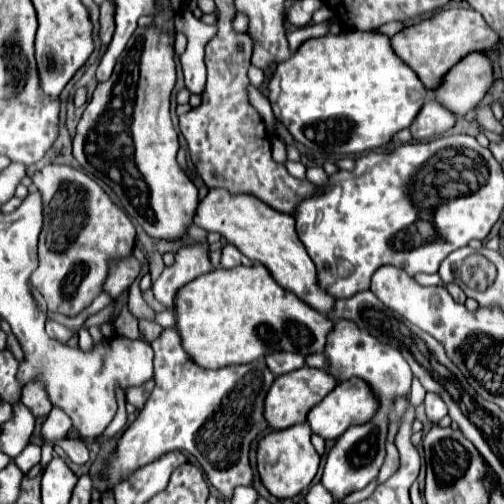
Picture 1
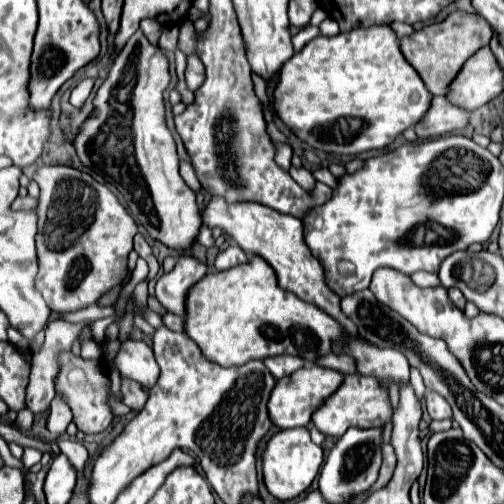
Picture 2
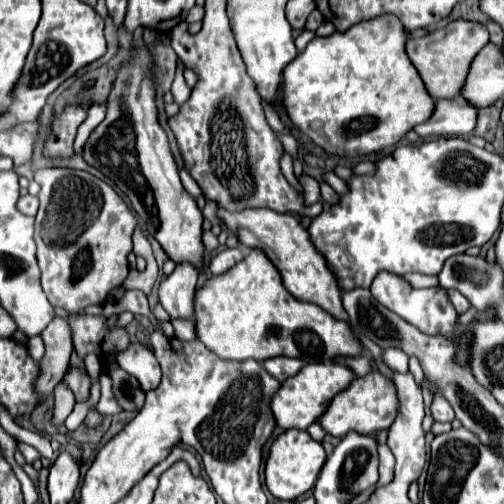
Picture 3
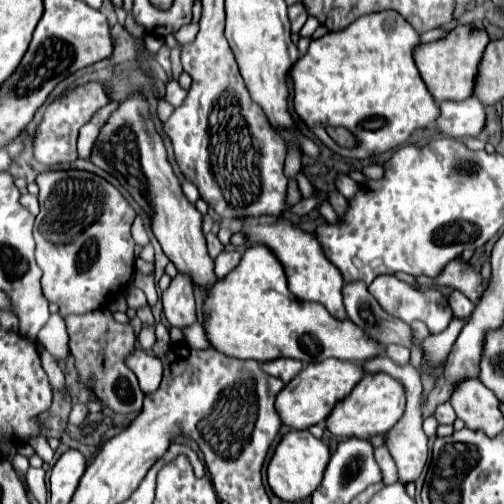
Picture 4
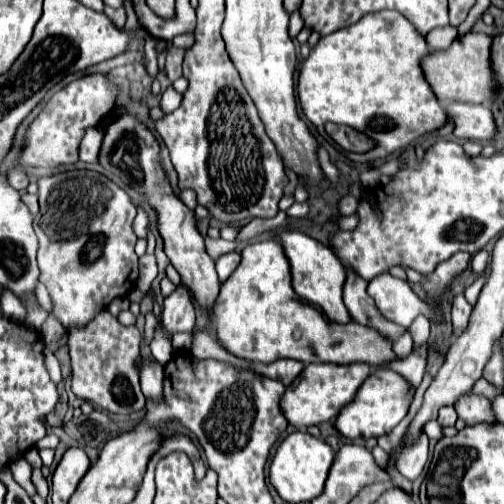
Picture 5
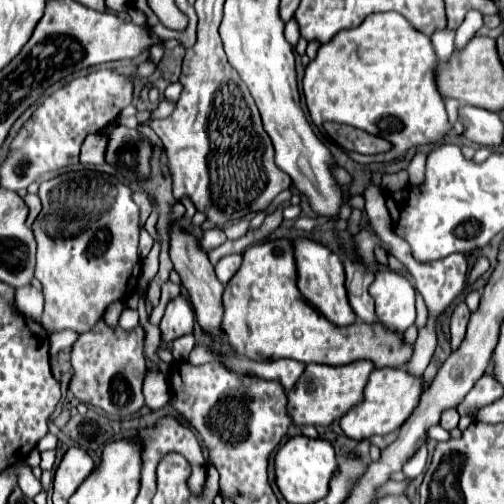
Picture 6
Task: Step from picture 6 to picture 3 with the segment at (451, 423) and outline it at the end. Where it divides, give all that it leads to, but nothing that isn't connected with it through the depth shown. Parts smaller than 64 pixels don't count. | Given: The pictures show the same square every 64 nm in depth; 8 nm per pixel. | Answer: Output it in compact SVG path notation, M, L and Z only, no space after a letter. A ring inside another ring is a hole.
M434 392L434 396L432 396L430 412L432 412L434 420L438 420L438 422L452 422L452 420L454 420L452 406L450 406L448 400L444 400L444 396L440 396L438 392Z

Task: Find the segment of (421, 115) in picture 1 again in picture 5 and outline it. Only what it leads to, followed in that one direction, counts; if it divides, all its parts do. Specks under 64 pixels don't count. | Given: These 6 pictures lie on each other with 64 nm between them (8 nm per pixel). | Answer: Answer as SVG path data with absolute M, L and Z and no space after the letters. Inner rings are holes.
M452 102L446 106L446 118L454 124L452 134L460 140L492 140L496 132L494 116L486 104Z

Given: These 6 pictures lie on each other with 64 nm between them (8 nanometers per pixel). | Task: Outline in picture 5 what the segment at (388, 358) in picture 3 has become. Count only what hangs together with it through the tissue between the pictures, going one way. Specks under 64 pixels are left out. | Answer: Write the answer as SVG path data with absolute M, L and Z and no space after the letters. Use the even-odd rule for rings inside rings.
M406 332L398 342L394 342L392 350L394 350L394 354L398 358L406 358L412 352L412 336L410 336L410 332Z

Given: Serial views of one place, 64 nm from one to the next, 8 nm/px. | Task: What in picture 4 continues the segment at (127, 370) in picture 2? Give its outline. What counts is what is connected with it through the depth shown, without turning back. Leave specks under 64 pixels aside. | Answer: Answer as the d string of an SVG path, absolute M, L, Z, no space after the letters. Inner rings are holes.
M136 346L128 354L126 364L138 376L138 382L142 384L144 394L154 392L160 386L160 380L162 380L162 362L160 362L160 358L150 356L140 346Z

